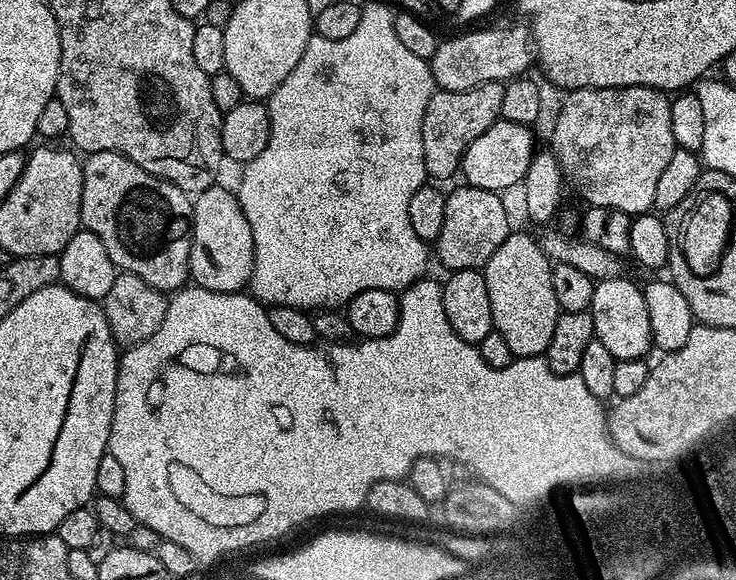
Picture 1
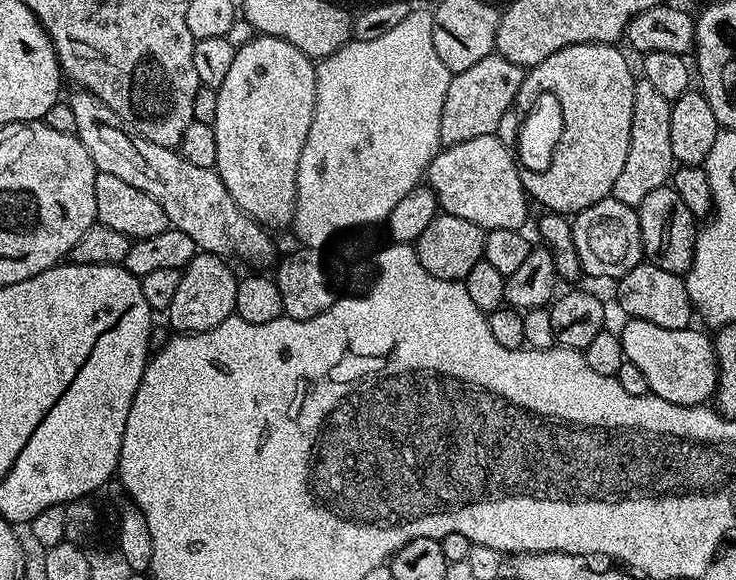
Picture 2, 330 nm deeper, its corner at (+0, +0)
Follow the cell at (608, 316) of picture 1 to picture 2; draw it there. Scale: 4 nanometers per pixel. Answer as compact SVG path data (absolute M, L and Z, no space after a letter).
M631 318L623 322L624 329L619 329L618 335L625 361L642 370L651 395L678 406L707 405L715 397L716 385L720 382L716 345L709 337L707 340L696 326L666 330L666 326L654 326L654 322Z

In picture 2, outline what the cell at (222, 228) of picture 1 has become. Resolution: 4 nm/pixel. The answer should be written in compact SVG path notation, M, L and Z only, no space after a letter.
M200 252L182 269L178 290L166 313L166 319L172 323L173 333L205 332L226 322L226 318L235 313L238 276L237 273L232 273L228 264L231 263L225 257Z

